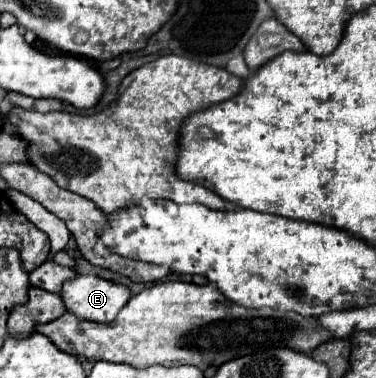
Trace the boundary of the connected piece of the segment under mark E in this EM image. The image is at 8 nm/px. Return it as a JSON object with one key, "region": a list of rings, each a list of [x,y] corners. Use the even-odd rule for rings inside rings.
{"region":[[[77,275],[63,285],[61,291],[67,311],[87,321],[107,323],[131,299],[131,289],[123,283],[103,279],[99,275]]]}

